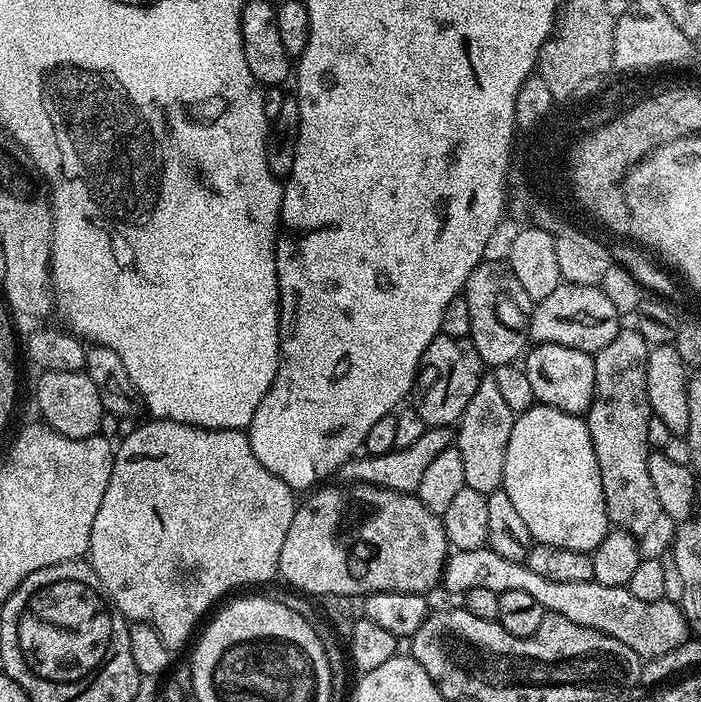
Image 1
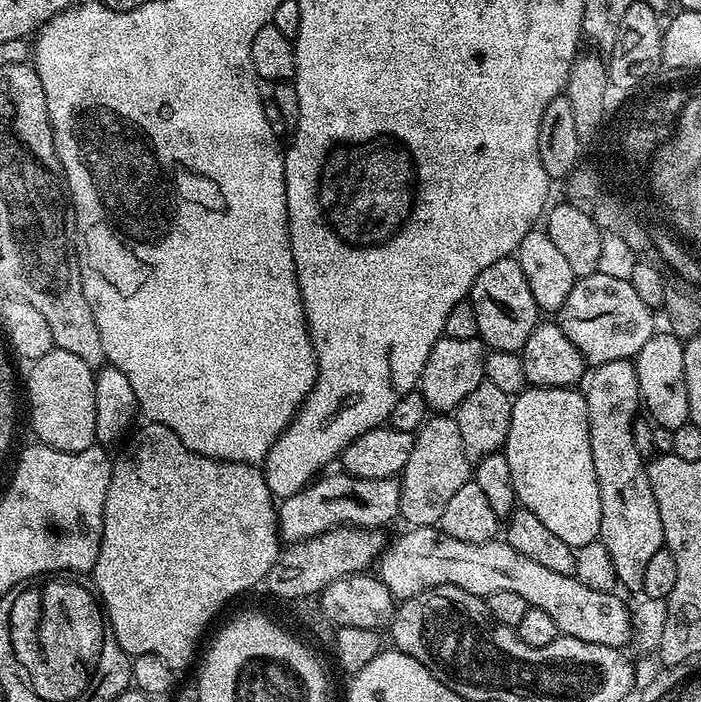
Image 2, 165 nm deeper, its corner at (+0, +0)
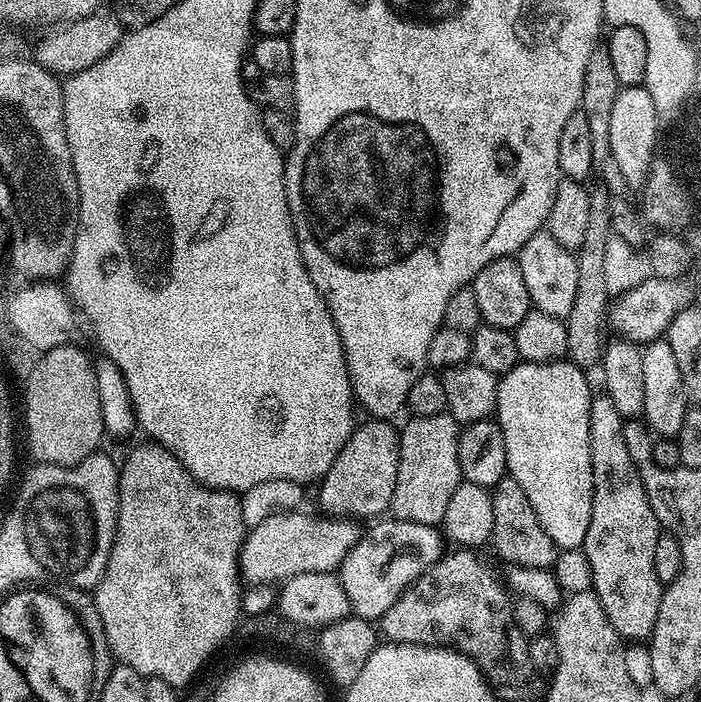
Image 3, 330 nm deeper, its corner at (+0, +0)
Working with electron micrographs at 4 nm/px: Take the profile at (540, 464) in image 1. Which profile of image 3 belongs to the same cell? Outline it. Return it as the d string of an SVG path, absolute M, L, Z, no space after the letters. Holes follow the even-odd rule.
M568 358L542 362L541 364L530 364L521 362L514 366L514 370L507 372L505 376L499 377L496 382L498 398L496 399L496 410L494 419L500 425L502 438L506 438L506 462L508 463L507 475L522 486L522 491L526 493L526 498L530 506L534 506L534 514L538 514L538 522L542 522L542 530L550 534L550 542L554 542L557 549L567 550L569 548L583 549L586 529L590 527L590 506L592 505L592 463L590 462L590 406L594 389L588 385L588 380L584 377L585 369L580 367Z

